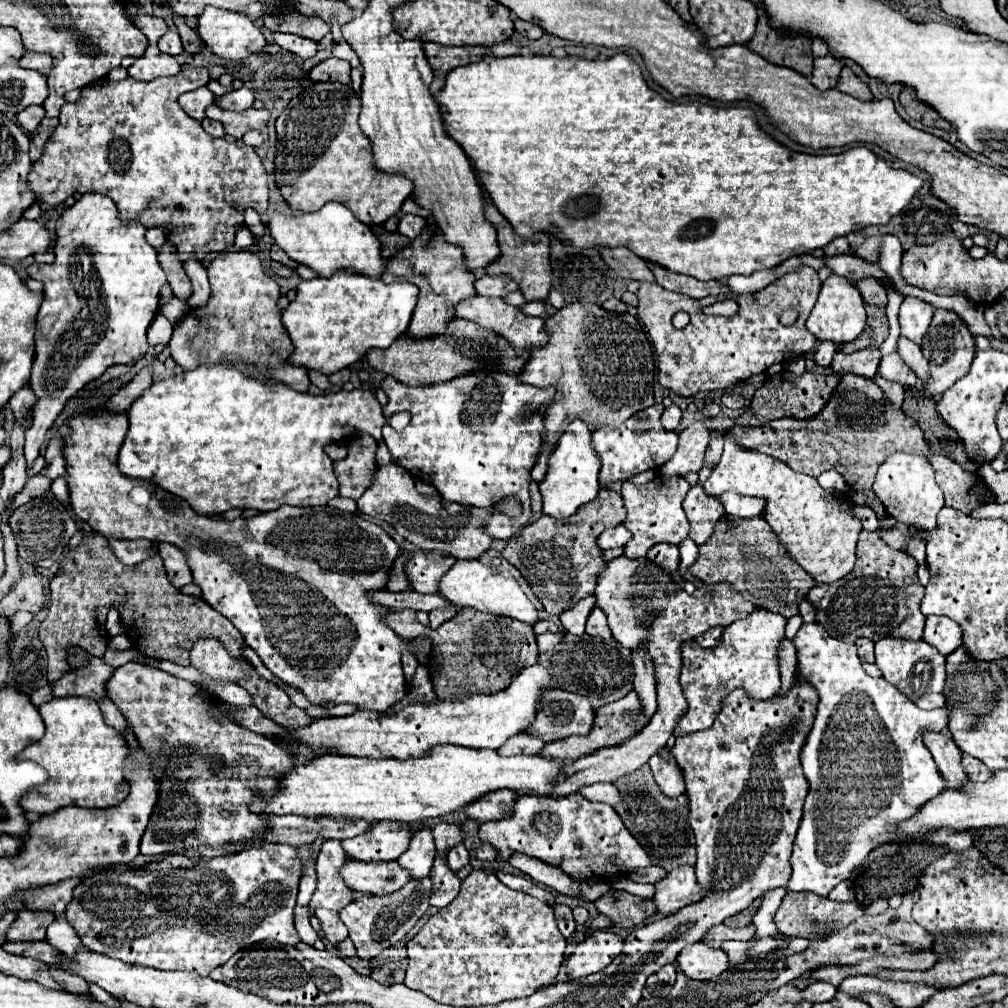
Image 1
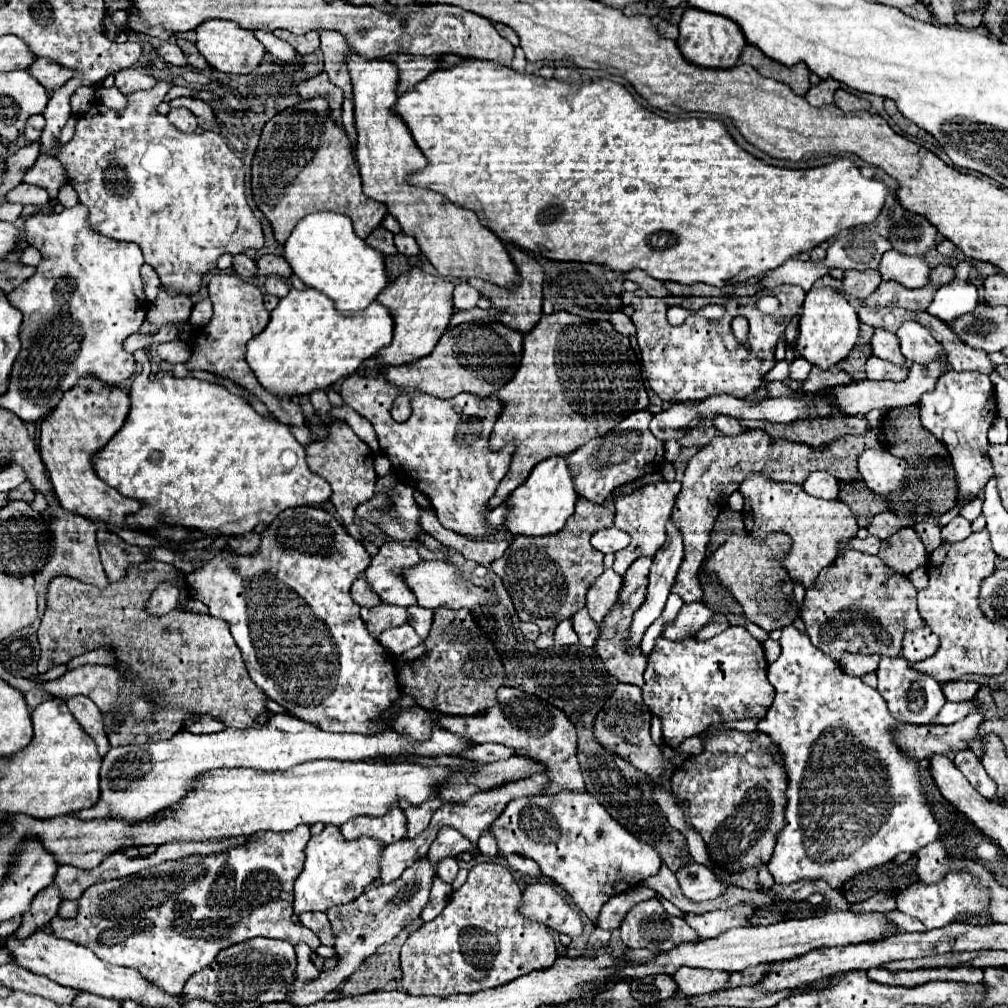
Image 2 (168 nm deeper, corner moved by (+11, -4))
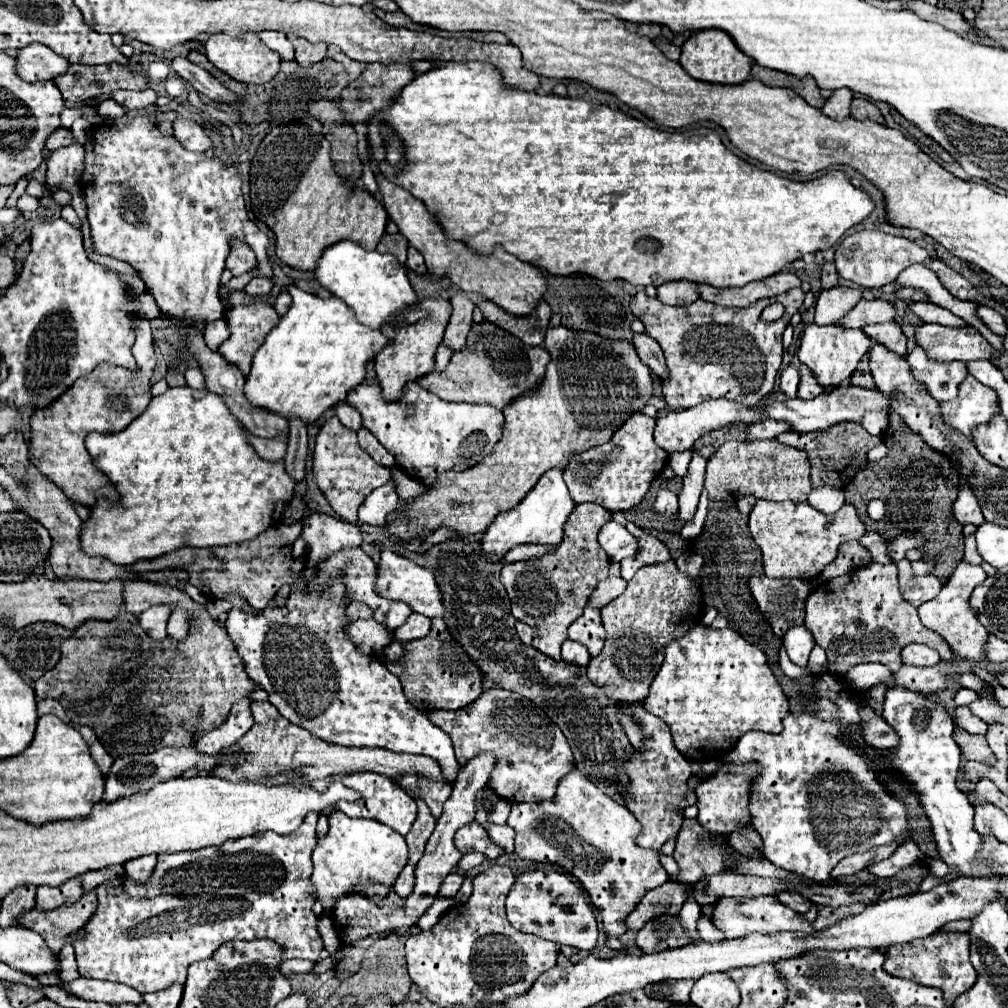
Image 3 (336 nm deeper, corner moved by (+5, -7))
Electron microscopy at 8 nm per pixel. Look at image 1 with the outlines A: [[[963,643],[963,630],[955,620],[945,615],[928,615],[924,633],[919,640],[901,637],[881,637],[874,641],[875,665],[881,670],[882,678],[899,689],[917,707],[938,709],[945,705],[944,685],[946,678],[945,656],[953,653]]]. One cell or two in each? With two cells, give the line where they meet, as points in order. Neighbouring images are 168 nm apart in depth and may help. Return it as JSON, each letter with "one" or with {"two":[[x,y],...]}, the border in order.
{"A":{"two":[[921,638],[928,641],[944,656]]}}

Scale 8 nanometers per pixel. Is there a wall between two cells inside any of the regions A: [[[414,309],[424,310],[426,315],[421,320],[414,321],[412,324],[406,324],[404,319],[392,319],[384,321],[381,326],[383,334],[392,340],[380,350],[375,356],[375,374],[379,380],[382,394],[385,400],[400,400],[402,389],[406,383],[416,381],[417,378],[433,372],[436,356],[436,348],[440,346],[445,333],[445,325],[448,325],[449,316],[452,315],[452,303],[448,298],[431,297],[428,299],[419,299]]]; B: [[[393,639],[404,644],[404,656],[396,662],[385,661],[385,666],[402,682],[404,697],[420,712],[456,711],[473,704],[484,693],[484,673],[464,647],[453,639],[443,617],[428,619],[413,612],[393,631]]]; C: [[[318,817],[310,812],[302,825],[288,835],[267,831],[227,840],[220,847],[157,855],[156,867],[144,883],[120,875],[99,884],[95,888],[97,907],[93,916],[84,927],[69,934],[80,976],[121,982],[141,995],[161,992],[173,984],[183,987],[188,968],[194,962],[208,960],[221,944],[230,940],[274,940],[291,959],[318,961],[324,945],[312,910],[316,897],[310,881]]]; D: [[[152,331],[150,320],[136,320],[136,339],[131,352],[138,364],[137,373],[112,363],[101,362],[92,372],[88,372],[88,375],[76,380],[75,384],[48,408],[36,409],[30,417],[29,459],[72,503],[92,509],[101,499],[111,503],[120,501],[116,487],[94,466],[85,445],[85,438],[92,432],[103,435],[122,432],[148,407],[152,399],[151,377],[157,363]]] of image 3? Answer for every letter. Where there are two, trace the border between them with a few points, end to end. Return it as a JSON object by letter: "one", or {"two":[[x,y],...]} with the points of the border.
{"A":"one","B":{"two":[[431,619],[430,628],[426,635],[418,639],[411,639],[404,644]]},"C":"one","D":"one"}

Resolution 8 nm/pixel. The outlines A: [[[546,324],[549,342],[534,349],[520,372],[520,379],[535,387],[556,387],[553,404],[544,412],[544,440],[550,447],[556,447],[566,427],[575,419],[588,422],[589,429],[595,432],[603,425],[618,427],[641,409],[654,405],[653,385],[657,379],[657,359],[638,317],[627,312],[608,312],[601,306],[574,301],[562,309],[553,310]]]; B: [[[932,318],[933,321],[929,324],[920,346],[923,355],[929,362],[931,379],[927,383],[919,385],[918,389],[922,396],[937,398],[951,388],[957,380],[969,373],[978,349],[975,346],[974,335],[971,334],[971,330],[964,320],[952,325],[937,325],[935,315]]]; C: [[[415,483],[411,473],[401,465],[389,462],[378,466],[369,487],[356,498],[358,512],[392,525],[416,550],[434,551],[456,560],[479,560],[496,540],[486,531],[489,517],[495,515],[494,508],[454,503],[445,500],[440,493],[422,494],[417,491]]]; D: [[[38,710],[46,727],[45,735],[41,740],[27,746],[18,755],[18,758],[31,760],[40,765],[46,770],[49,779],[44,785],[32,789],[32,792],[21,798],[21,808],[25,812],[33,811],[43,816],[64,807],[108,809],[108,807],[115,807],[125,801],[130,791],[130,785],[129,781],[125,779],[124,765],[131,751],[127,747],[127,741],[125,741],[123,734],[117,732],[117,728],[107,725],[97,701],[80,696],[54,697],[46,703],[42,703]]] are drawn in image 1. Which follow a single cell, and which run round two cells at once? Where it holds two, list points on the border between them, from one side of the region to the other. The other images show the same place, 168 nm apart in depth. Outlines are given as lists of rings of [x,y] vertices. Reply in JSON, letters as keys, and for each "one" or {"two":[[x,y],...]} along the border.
{"A":"one","B":"one","C":"one","D":"one"}

